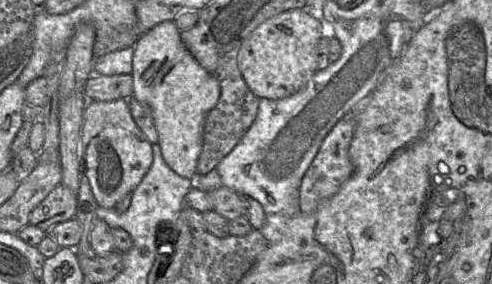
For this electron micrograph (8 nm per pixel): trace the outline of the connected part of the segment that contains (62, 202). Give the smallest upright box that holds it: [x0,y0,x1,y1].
[28,184,77,233]

